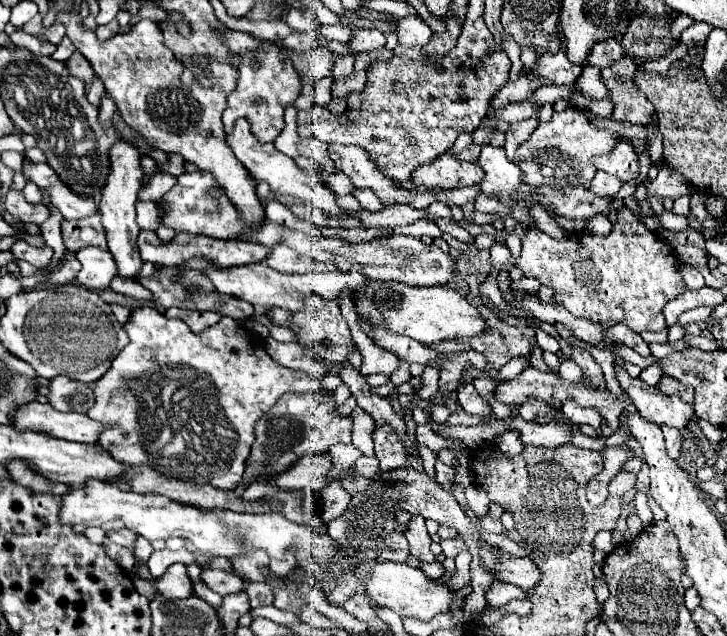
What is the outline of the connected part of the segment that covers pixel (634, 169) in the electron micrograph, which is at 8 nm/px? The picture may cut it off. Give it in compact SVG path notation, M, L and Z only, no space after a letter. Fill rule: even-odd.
M618 143L610 155L602 155L594 159L594 165L624 183L636 185L638 179L638 155L630 143Z

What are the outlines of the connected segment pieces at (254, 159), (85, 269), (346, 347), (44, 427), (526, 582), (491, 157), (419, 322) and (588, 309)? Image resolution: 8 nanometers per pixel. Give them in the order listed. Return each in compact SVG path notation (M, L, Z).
M238 119L234 123L234 129L232 133L226 133L226 143L232 147L234 155L240 159L240 163L244 163L244 167L250 171L250 175L254 179L262 179L266 181L274 191L282 193L282 195L294 195L294 197L300 197L302 201L314 205L314 207L320 207L326 215L332 215L332 217L344 217L344 211L336 205L334 201L334 193L312 173L306 173L302 171L292 157L280 153L274 143L260 143L256 139L256 135L252 135L250 127L248 127L248 121L246 119Z
M86 247L78 251L78 261L82 263L82 271L76 281L88 289L108 289L110 281L116 277L116 261L110 251L102 251L96 247Z
M316 295L306 297L306 311L298 311L292 315L292 323L296 327L296 337L300 341L302 347L314 347L314 351L306 351L308 355L316 353L318 359L322 361L330 361L330 363L344 363L348 361L348 357L352 355L352 351L356 349L350 329L340 313L340 307L336 301L324 301Z
M34 401L12 413L16 431L40 431L76 443L96 443L106 425L82 413L60 413L50 403Z
M490 549L488 555L482 557L484 557L484 567L496 571L502 583L512 583L522 589L532 589L536 587L536 583L540 583L540 569L528 557L502 555L502 559L498 559L498 555L494 555Z
M488 145L482 149L476 163L486 171L482 179L482 191L506 207L512 207L516 203L516 191L524 185L524 181L520 169L506 159L504 149Z
M368 283L356 295L356 311L374 323L386 323L390 331L398 335L408 335L426 345L444 339L476 337L486 331L486 321L480 311L468 303L454 287L408 287L404 283Z
M618 209L618 219L608 235L590 235L590 233L572 233L564 239L552 239L544 231L530 227L528 235L522 239L522 253L516 261L516 267L522 269L526 277L538 279L542 285L556 289L556 303L564 305L574 317L584 317L600 323L602 327L612 327L616 323L626 323L632 331L666 331L666 321L662 307L686 291L686 283L678 271L678 259L670 243L662 241L656 233L648 231L644 223L628 209Z

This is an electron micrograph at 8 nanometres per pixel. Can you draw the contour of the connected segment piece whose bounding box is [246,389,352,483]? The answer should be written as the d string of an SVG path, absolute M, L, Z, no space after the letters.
M328 389L318 393L294 395L286 393L280 401L258 419L256 441L246 467L246 483L262 481L266 475L288 469L294 461L308 453L326 453L336 443L352 443L352 415L340 415L338 405Z

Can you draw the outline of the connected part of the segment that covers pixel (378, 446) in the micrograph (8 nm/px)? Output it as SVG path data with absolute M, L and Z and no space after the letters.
M382 425L374 429L374 451L380 461L382 471L392 471L398 467L404 467L408 461L408 449L400 441L400 435L394 427Z

